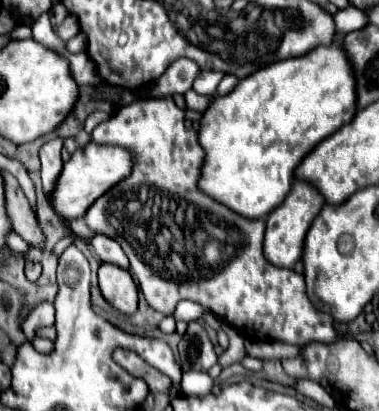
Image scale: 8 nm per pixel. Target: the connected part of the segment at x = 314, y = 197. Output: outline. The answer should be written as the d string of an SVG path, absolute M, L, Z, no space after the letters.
M293 182L291 192L283 200L283 204L279 204L267 216L267 230L265 230L265 240L263 240L263 256L275 266L293 268L295 262L301 258L305 234L307 234L313 218L319 214L323 204L325 204L323 198L319 196L319 192L313 186L309 186L307 182Z

